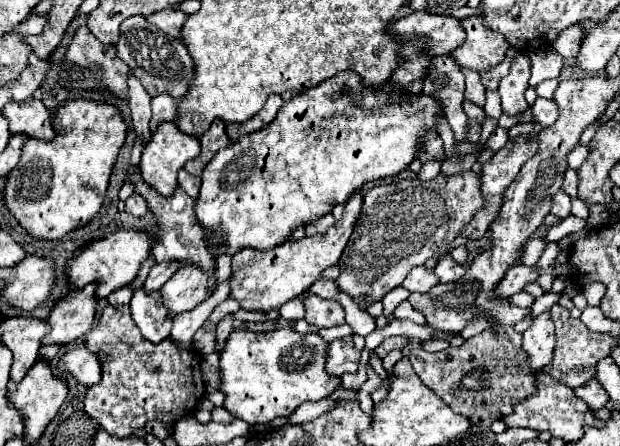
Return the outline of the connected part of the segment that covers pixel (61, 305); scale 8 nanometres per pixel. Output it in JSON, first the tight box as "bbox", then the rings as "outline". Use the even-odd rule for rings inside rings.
{"bbox":[42,284,98,344],"outline":[[[88,284],[84,288],[76,288],[74,292],[70,292],[62,300],[58,300],[56,306],[52,308],[50,316],[48,316],[48,322],[50,322],[52,330],[50,330],[48,336],[42,338],[42,344],[68,344],[68,342],[74,342],[76,338],[88,334],[90,328],[92,328],[92,324],[94,324],[96,306],[98,306],[96,284]]]}

